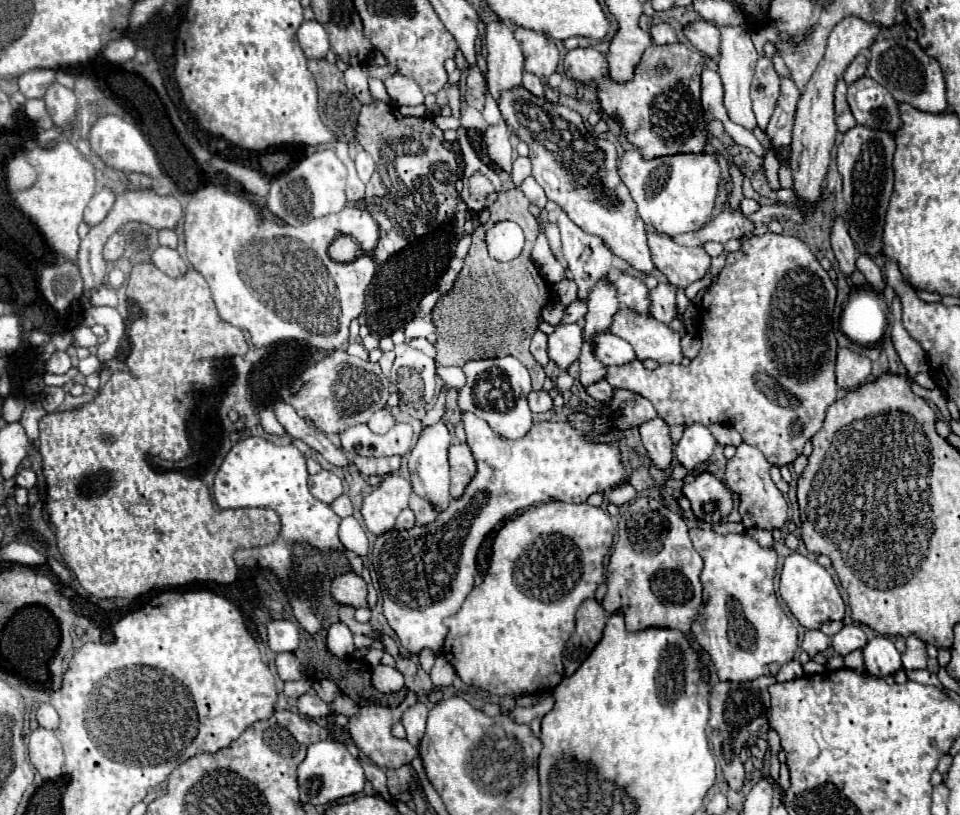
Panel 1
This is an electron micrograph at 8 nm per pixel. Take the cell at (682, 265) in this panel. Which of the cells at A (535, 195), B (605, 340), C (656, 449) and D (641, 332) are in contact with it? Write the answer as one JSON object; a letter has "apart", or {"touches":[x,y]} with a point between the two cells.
{"A":"apart","B":"apart","C":"apart","D":"apart"}

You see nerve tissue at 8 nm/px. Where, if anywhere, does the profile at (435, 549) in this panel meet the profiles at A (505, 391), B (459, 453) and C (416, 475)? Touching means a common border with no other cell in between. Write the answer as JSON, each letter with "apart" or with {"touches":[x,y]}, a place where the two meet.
{"A":{"touches":[493,429]},"B":{"touches":[475,471]},"C":{"touches":[447,507]}}

